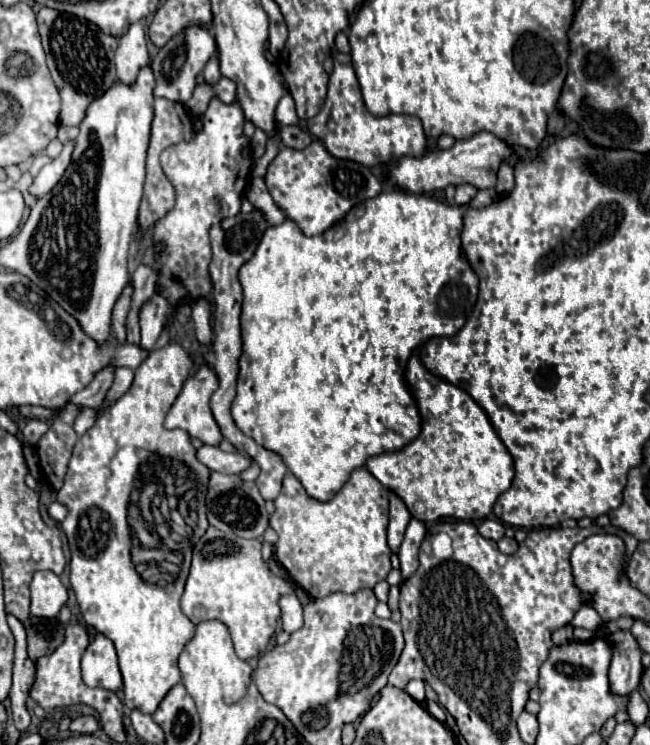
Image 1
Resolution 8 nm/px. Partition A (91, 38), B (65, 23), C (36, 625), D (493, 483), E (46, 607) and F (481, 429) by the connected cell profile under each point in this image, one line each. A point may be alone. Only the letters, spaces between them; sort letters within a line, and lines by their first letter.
A B
C
D F
E

